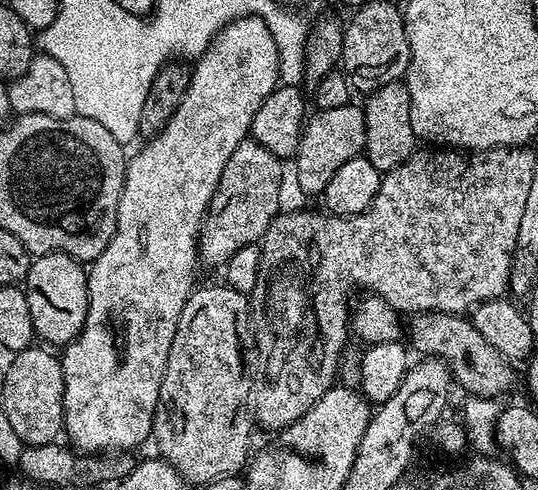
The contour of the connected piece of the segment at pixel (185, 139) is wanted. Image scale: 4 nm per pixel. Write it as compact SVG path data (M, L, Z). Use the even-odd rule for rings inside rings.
M239 16L232 24L225 25L211 39L211 45L203 51L203 55L198 60L194 61L190 74L191 81L185 90L185 98L181 98L181 106L177 106L177 114L173 114L173 118L169 118L165 130L150 137L144 143L147 145L136 156L132 155L128 159L123 193L117 206L115 233L113 238L109 238L109 246L105 246L105 250L101 250L99 257L90 261L89 264L85 326L75 335L75 339L65 345L61 352L63 377L65 378L65 394L63 395L65 436L68 436L72 440L70 443L83 454L123 454L131 450L127 448L135 448L143 439L148 439L151 436L153 418L157 410L157 398L161 390L161 378L165 378L165 362L169 362L169 346L173 346L173 334L177 334L177 322L181 318L181 310L197 284L195 267L200 267L201 264L199 228L203 224L203 217L207 215L209 202L217 190L217 182L221 182L221 170L225 170L225 162L229 162L233 150L237 150L237 146L241 146L241 142L248 139L253 126L253 114L257 114L257 110L261 110L261 102L265 102L265 98L269 98L269 94L281 83L277 42L273 38L269 26L260 16Z

